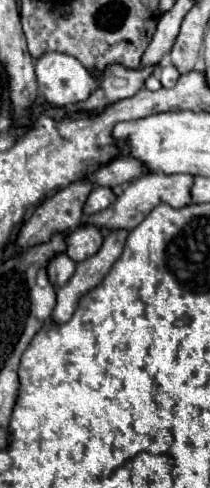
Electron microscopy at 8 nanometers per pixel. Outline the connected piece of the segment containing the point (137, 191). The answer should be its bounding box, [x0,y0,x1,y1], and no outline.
[86,172,192,230]

